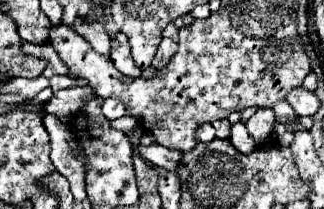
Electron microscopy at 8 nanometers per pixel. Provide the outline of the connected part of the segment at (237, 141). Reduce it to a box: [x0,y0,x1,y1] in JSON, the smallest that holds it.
[230,122,256,154]

